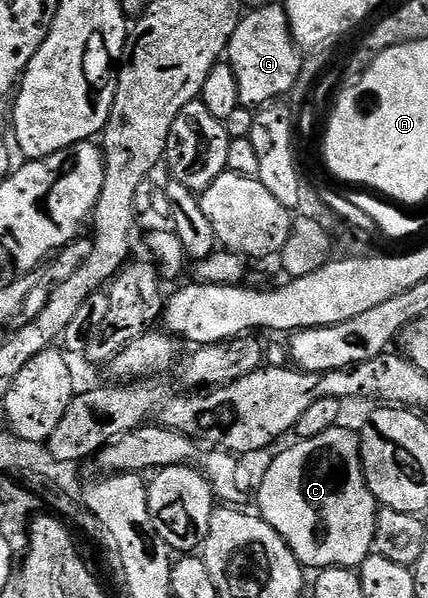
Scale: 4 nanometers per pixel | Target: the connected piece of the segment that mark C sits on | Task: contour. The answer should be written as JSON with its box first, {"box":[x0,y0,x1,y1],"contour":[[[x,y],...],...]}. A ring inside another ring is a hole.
{"box":[255,425,379,571],"contour":[[[336,425],[317,437],[300,440],[273,458],[261,485],[255,491],[258,514],[286,540],[301,566],[312,571],[330,567],[362,566],[374,550],[379,504],[364,477],[360,434]]]}

